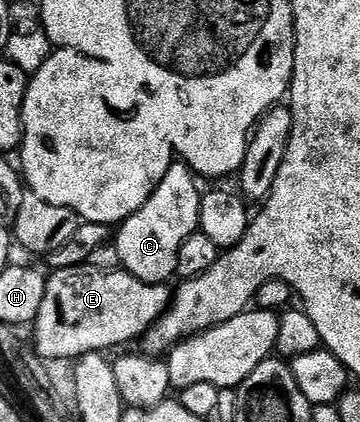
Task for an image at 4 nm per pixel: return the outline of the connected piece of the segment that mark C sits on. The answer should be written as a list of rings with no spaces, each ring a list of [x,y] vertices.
[[[175,162],[151,198],[147,198],[147,202],[116,229],[115,247],[119,250],[124,271],[148,284],[165,284],[176,277],[179,246],[183,246],[183,242],[199,228],[203,192],[197,189],[197,183],[198,177],[188,164]]]

